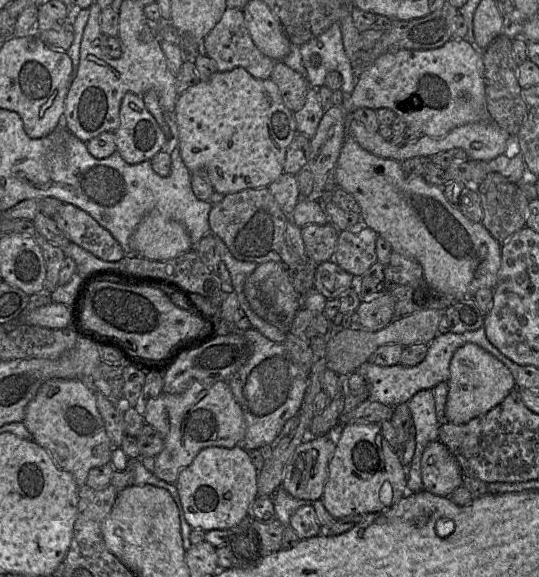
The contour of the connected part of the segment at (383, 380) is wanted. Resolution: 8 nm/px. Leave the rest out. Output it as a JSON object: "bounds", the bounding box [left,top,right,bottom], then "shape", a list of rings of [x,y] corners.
{"bounds":[356,327,521,407],"shape":[[[484,327],[476,331],[464,332],[461,334],[453,332],[438,334],[428,344],[429,348],[425,359],[416,366],[406,367],[400,364],[393,366],[379,366],[366,362],[356,370],[356,373],[360,374],[366,381],[367,389],[369,391],[368,400],[378,401],[387,406],[395,407],[399,404],[408,403],[409,400],[421,390],[434,389],[438,384],[448,382],[450,378],[451,359],[456,350],[467,343],[476,344],[492,354],[509,369],[516,381],[521,366],[511,361],[490,343],[486,337]]]}

